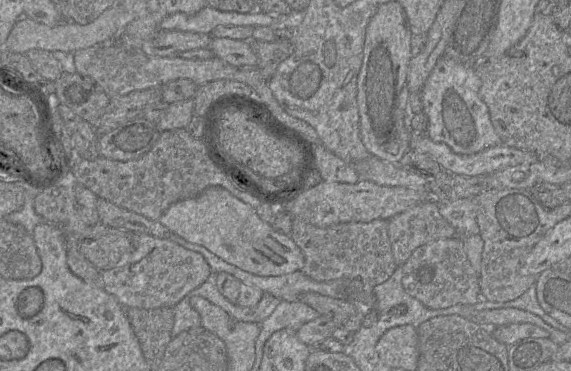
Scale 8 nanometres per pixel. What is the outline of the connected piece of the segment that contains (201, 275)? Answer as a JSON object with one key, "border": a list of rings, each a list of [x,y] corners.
{"border":[[[132,233],[132,253],[128,259],[128,261],[120,266],[116,266],[110,270],[100,271],[101,272],[101,287],[104,290],[113,295],[118,302],[123,307],[134,307],[140,309],[154,309],[154,308],[161,308],[161,307],[171,307],[174,308],[189,292],[199,287],[204,281],[209,277],[212,272],[211,267],[205,260],[205,258],[198,252],[188,250],[177,243],[166,240],[166,239],[159,239],[150,235],[146,234],[139,234],[139,233]]]}

